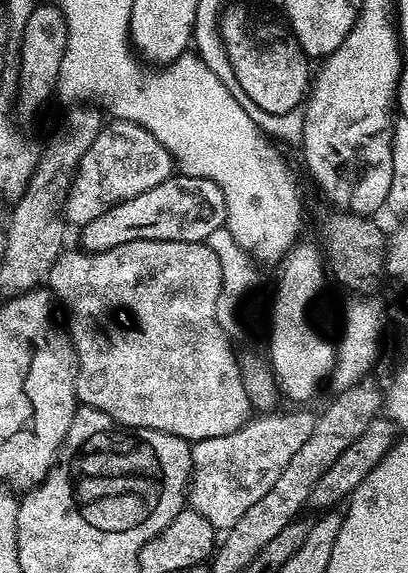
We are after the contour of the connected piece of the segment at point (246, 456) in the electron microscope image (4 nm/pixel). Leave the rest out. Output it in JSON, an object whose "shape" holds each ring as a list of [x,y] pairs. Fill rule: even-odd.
{"shape":[[[306,407],[299,409],[302,409],[299,413],[286,413],[283,417],[283,413],[278,411],[258,415],[236,431],[232,431],[232,435],[220,435],[216,439],[193,442],[190,454],[194,472],[188,490],[189,508],[204,515],[204,519],[208,519],[208,523],[212,523],[215,530],[225,531],[232,528],[236,519],[240,519],[240,515],[244,515],[244,511],[248,511],[248,507],[252,507],[252,503],[257,503],[268,492],[268,487],[272,487],[272,483],[280,479],[280,471],[288,467],[288,459],[292,459],[292,455],[300,451],[300,446],[308,439],[308,435],[312,435],[315,414],[310,414]]]}

